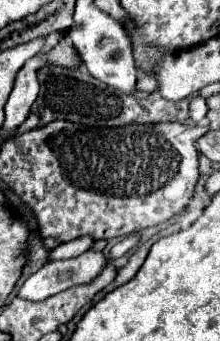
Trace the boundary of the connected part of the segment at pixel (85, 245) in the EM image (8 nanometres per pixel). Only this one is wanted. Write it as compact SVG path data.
M78 237L74 241L68 241L68 243L60 243L58 247L54 247L48 255L48 261L58 261L58 259L72 259L72 257L78 257L82 255L84 251L90 249L94 241L88 239L88 237Z

